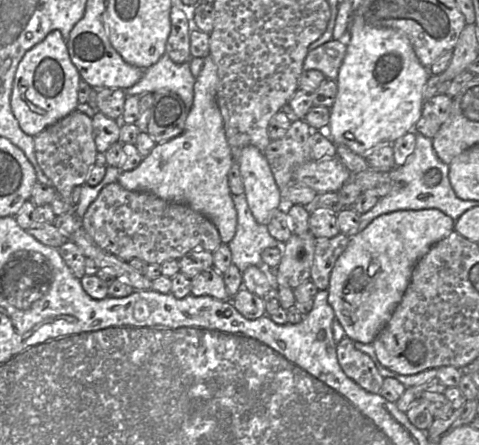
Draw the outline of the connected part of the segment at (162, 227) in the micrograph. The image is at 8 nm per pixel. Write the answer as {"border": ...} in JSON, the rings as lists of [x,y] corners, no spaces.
{"border":[[[118,182],[103,188],[81,219],[81,226],[100,248],[125,262],[140,259],[148,264],[161,265],[167,260],[180,260],[191,251],[214,253],[223,244],[217,227],[203,214],[187,205],[168,202],[150,193],[126,190]]]}

